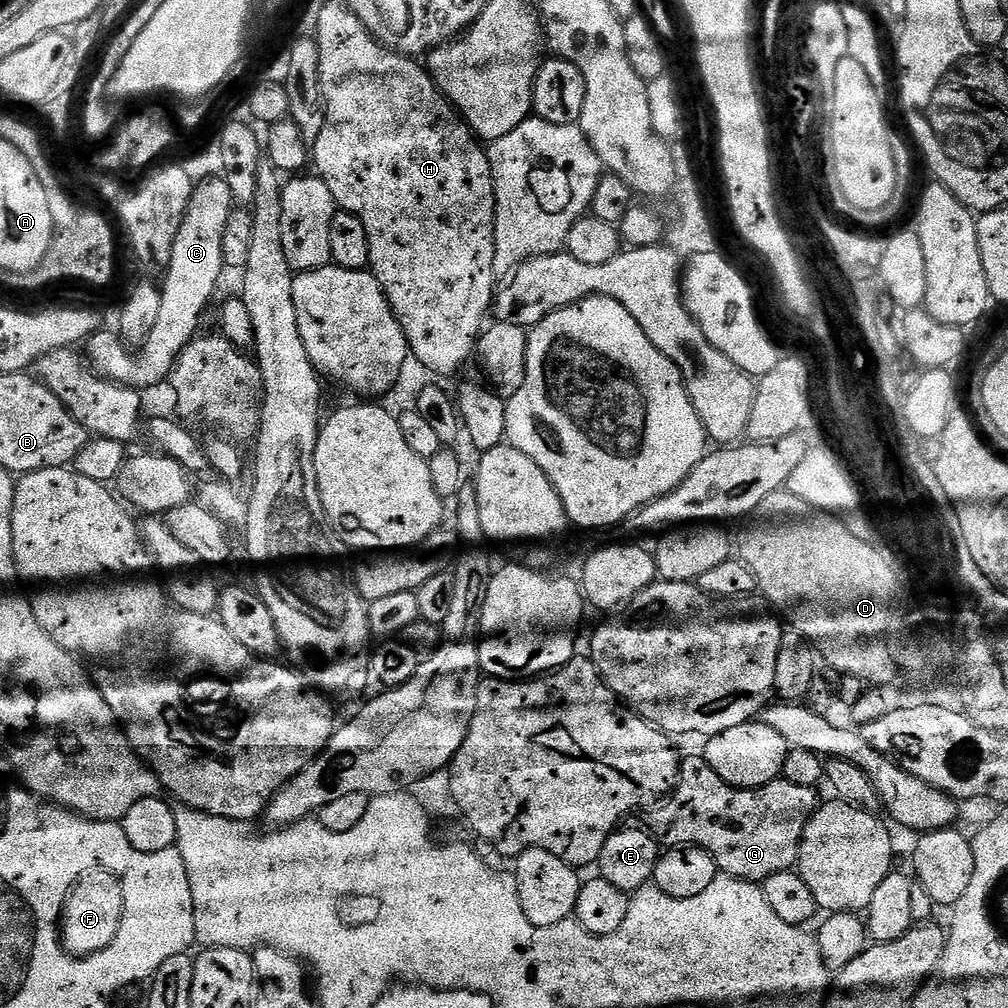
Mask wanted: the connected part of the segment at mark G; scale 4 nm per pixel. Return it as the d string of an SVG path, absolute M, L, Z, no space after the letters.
M696 754L681 763L676 787L667 799L647 813L646 828L665 849L701 848L711 854L723 875L762 882L770 874L797 867L804 828L818 807L816 794L816 788L794 786L783 778L761 788L735 788L714 774L703 755Z

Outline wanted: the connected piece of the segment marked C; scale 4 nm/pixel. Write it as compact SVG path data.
M204 178L193 187L178 238L174 238L174 250L166 269L168 277L160 288L162 307L158 309L158 322L154 322L154 330L150 330L146 342L139 345L140 353L135 356L132 353L135 351L119 335L111 336L107 330L97 332L87 341L87 359L101 376L137 390L156 388L171 377L180 351L201 331L200 319L220 284L220 275L225 275L222 234L233 211L230 186L223 178Z

